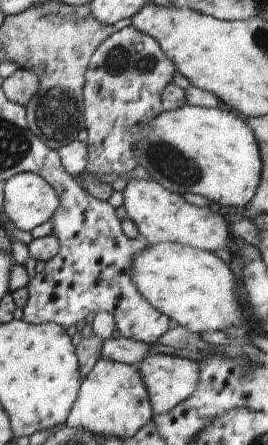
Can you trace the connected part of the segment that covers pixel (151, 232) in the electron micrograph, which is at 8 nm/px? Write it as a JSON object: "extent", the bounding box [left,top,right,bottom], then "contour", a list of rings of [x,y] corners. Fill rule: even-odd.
{"extent":[122,178,229,252],"contour":[[[144,178],[128,180],[122,195],[122,205],[126,209],[127,217],[135,223],[138,232],[147,239],[149,246],[161,242],[177,242],[212,252],[227,247],[229,227],[221,214],[215,213],[209,206],[190,204],[182,196],[170,192],[155,180]]]}

